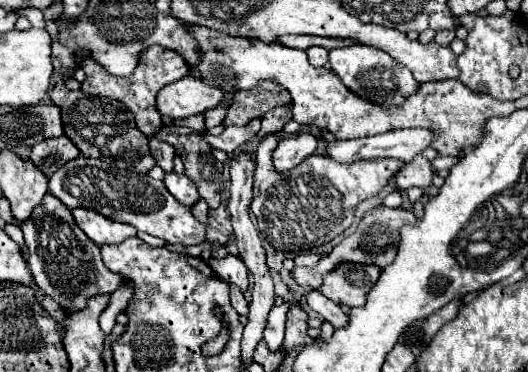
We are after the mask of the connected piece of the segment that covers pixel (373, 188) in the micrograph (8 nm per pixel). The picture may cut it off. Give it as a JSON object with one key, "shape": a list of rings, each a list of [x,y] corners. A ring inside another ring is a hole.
{"shape":[[[269,133],[261,139],[255,151],[251,201],[251,213],[261,237],[279,251],[299,253],[305,247],[319,247],[341,235],[351,225],[357,205],[369,197],[375,197],[405,165],[397,159],[371,159],[341,165],[327,155],[311,155],[291,171],[277,173],[271,153],[279,141],[279,135]],[[333,187],[341,193],[339,201],[333,197]]]}

